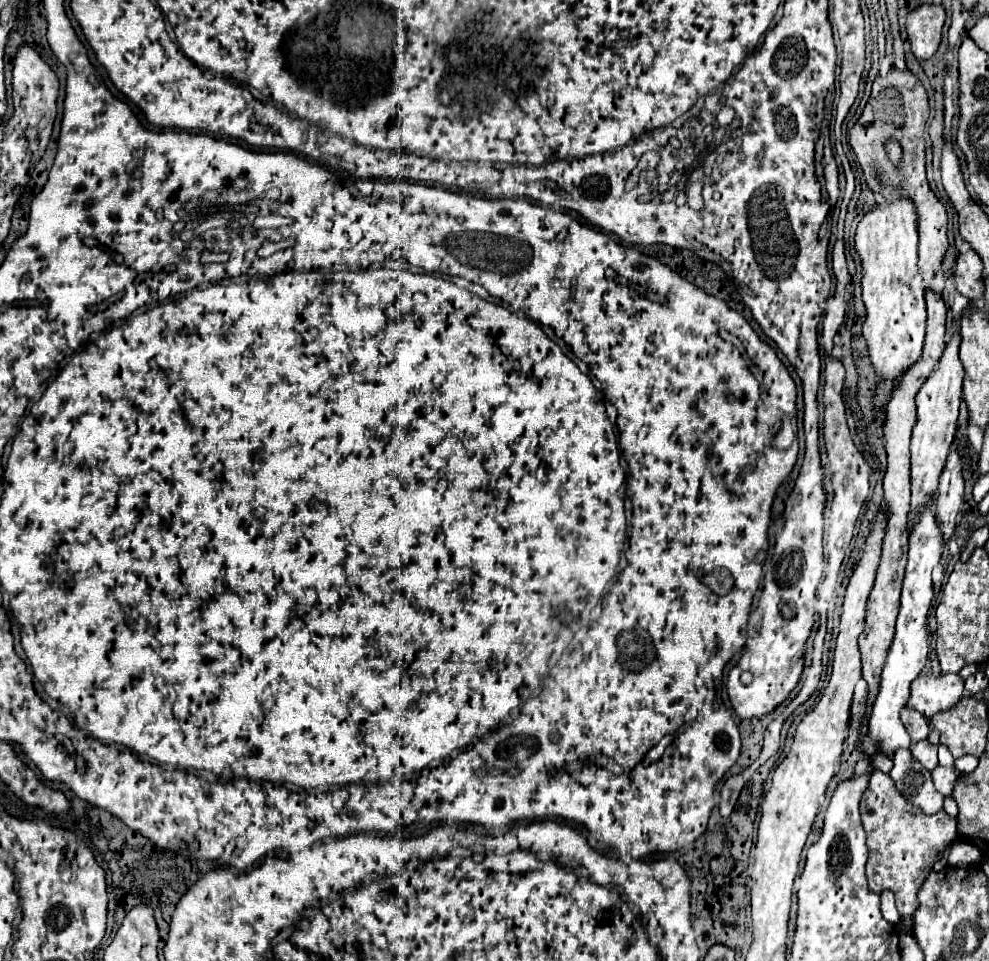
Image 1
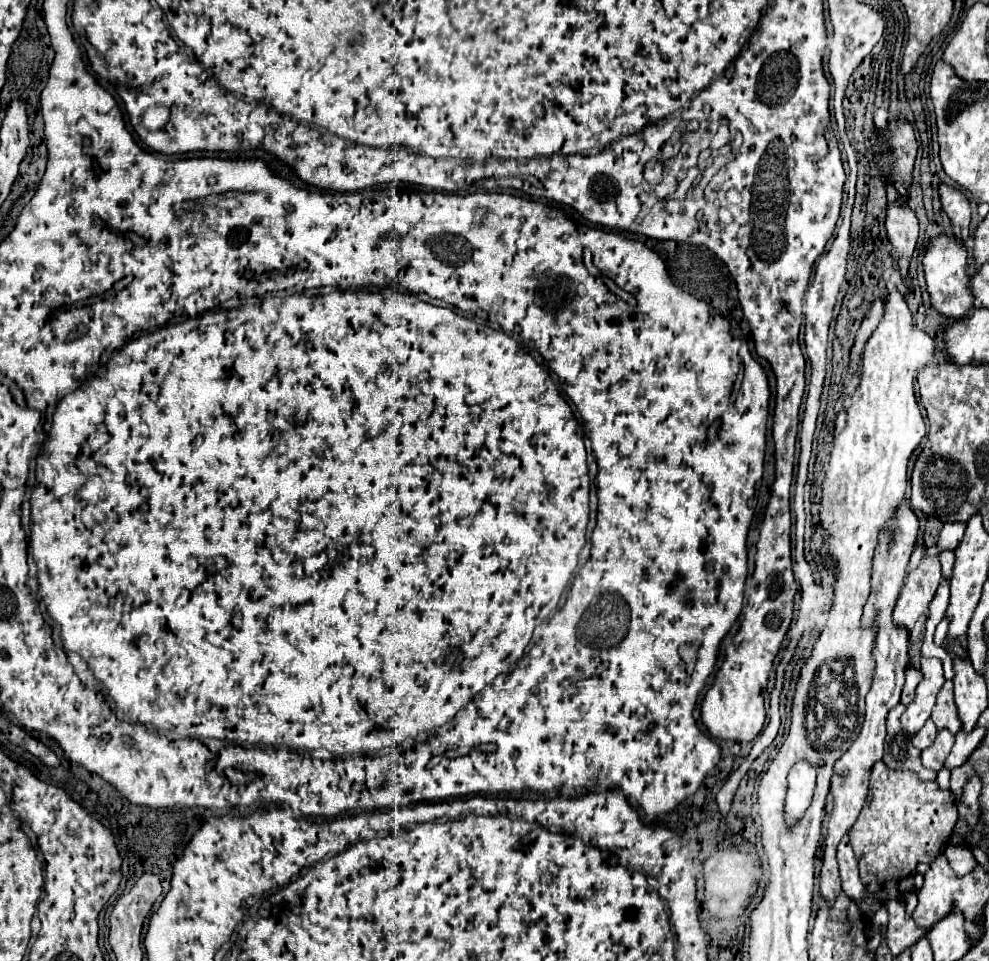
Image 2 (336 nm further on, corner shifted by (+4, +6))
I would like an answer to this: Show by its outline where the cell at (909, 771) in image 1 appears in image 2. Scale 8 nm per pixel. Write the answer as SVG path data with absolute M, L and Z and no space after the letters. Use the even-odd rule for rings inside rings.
M897 704L889 710L886 719L885 756L883 762L893 770L911 770L921 780L935 780L937 772L923 768L921 764L921 752L911 744L911 736L901 730L899 716L903 714L905 706Z

